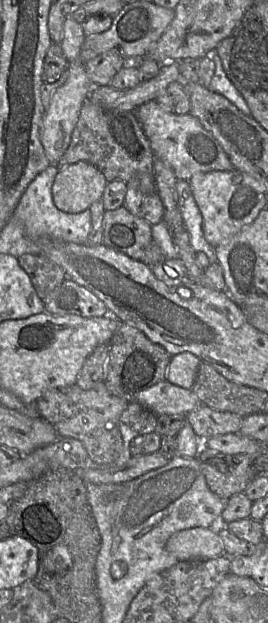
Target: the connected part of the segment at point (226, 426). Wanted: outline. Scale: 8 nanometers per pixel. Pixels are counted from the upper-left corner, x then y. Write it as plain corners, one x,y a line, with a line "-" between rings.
200,404
186,414
187,422
200,440
227,433
240,431
242,416
225,411
218,411
205,404

